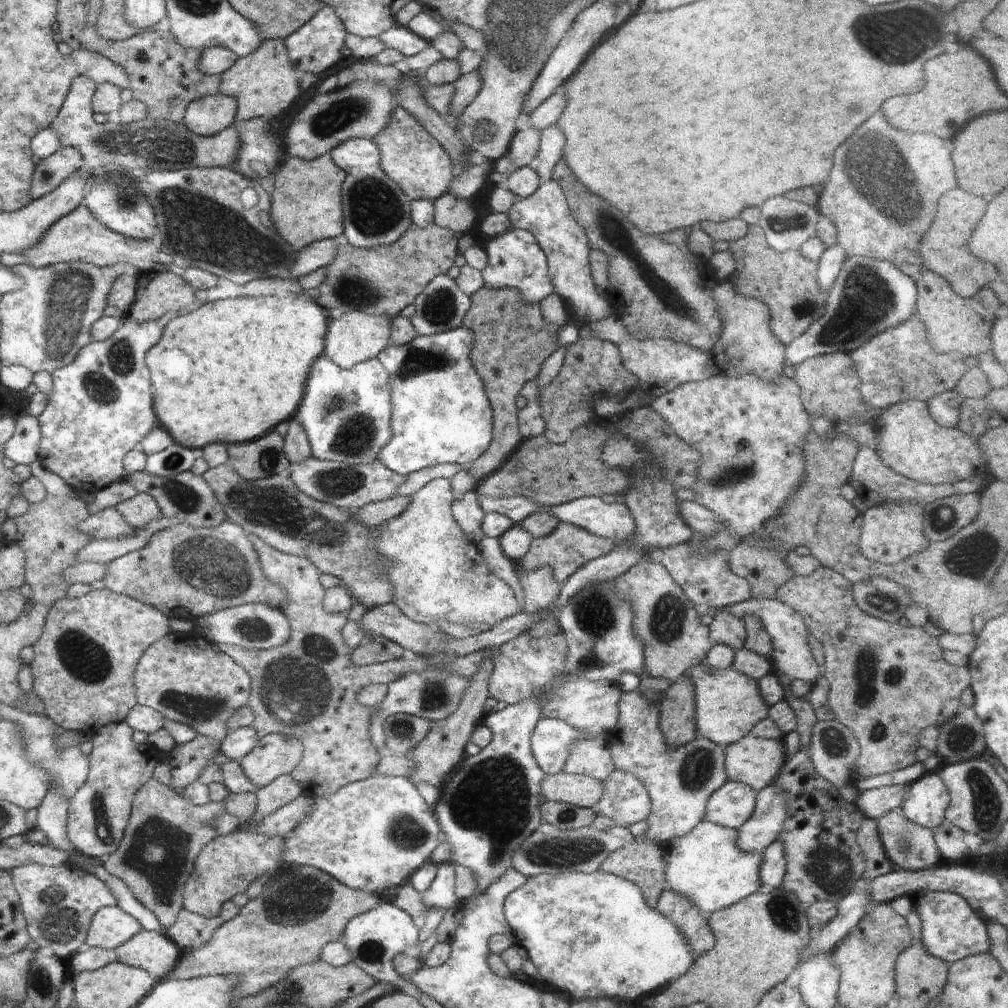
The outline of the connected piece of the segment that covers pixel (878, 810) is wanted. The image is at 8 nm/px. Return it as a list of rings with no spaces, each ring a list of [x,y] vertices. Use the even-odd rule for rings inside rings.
[[[906,784],[872,788],[872,790],[860,792],[854,804],[857,810],[862,812],[863,818],[875,820],[890,810],[900,810],[902,800],[906,796],[906,788]]]

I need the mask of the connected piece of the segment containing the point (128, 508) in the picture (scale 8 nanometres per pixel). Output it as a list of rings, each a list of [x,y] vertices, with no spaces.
[[[139,493],[134,498],[124,500],[114,506],[116,512],[120,512],[129,525],[134,529],[146,528],[146,524],[154,522],[154,518],[160,518],[162,512],[158,502],[147,493]]]

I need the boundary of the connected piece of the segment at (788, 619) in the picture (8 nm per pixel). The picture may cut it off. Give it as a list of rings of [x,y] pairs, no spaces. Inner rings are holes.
[[[751,598],[739,604],[732,606],[724,606],[720,610],[730,612],[736,618],[758,618],[758,622],[762,622],[762,628],[766,630],[766,634],[770,636],[770,644],[772,644],[772,653],[770,664],[772,671],[776,676],[788,676],[790,680],[802,680],[814,684],[818,677],[823,673],[823,668],[820,668],[815,662],[809,644],[809,630],[804,625],[802,618],[792,608],[786,604],[777,601],[776,599],[757,600]]]

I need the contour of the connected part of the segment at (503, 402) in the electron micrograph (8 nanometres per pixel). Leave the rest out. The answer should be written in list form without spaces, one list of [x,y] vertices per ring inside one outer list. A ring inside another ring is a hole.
[[[484,284],[469,298],[470,310],[461,326],[474,332],[470,362],[484,382],[484,392],[493,412],[492,442],[486,452],[468,466],[468,472],[480,481],[498,470],[522,444],[524,439],[519,430],[516,397],[521,394],[526,382],[540,372],[544,360],[556,351],[560,327],[548,324],[542,318],[539,304],[526,304],[522,294],[514,288],[490,288]]]

